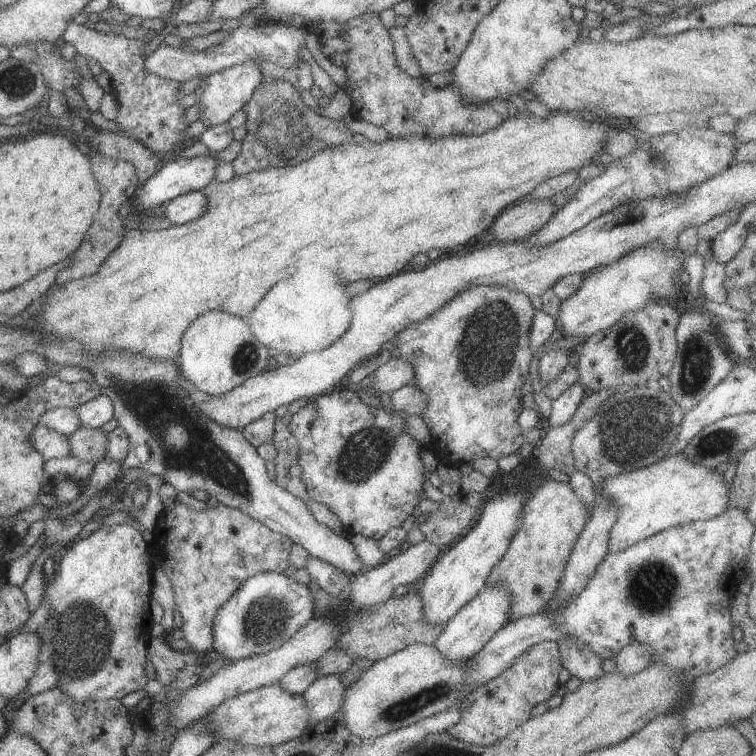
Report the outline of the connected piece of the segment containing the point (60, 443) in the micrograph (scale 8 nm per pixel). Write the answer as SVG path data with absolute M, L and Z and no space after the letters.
M38 424L32 431L31 441L46 461L48 459L63 459L72 455L70 439L65 434L47 426Z

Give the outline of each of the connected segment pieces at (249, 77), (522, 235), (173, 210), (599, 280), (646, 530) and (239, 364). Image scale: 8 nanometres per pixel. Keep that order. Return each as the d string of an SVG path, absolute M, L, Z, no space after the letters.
M248 61L210 73L204 78L200 86L193 92L199 96L195 105L202 109L200 119L205 120L211 126L219 125L230 120L236 112L244 108L245 104L252 98L254 91L266 80L259 64Z
M530 197L506 208L495 218L490 230L498 244L522 242L546 226L558 209L550 199Z
M192 191L172 199L165 204L165 217L174 225L181 225L204 214L208 208L208 197L202 191Z
M653 243L635 248L626 253L617 263L600 267L585 274L581 287L568 298L561 300L558 330L564 337L591 337L597 332L610 328L628 311L634 312L650 301L668 299L679 303L682 298L677 292L675 276L682 266L686 254L681 258L667 256L668 244Z
M668 455L653 465L636 469L605 480L603 495L619 504L619 517L609 538L610 552L619 553L646 540L664 529L685 525L692 521L708 520L729 509L731 486L724 479L724 471L715 471L688 460L686 455Z
M206 312L184 332L180 352L174 360L182 378L190 380L196 390L210 396L222 396L269 369L268 347L248 328L248 322L228 312Z

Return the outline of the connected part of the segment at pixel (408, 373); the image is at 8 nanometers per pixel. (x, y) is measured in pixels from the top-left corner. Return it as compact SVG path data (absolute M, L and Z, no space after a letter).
M396 356L376 370L369 391L391 394L399 388L412 384L414 380L415 366L401 356Z

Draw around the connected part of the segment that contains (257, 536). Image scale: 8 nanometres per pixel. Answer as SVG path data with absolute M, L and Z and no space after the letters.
M219 503L216 508L204 510L193 509L185 504L174 504L165 509L157 520L154 532L164 541L161 566L170 579L175 605L182 614L184 638L191 650L208 653L214 644L214 617L218 609L242 586L242 583L259 572L284 572L289 565L289 556L293 542L283 534L271 531L259 520L252 518L240 508L229 507Z

